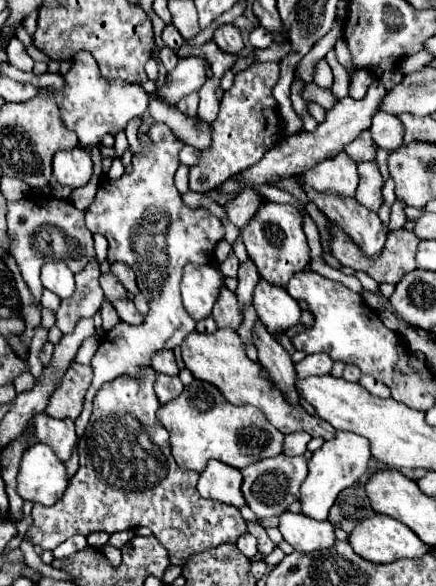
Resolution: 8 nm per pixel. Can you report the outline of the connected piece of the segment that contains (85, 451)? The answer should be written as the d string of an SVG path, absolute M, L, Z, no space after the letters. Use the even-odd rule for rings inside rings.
M148 368L140 378L116 378L96 392L90 424L78 442L80 468L54 506L34 506L34 522L24 538L54 550L74 534L114 534L148 526L168 550L170 564L184 566L188 556L224 542L234 544L246 532L238 508L202 498L196 490L200 474L182 470L174 462L168 432L156 418L160 402L154 394L154 378L156 372Z

